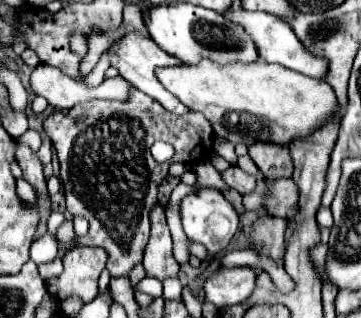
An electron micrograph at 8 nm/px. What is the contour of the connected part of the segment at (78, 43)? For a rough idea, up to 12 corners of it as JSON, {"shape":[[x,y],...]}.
{"shape":[[79,32],[71,36],[71,50],[87,56],[87,40]]}

